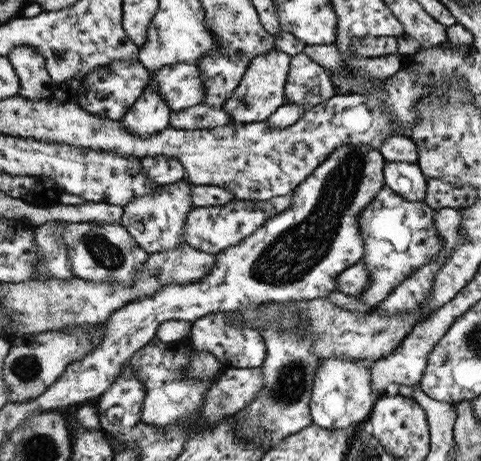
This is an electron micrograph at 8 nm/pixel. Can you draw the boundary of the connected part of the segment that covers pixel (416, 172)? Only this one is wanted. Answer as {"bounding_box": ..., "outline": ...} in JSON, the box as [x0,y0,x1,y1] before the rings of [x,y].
{"bounding_box":[385,160,427,202],"outline":[[[385,160],[385,185],[406,200],[424,202],[426,200],[427,176],[418,163],[390,162]]]}

